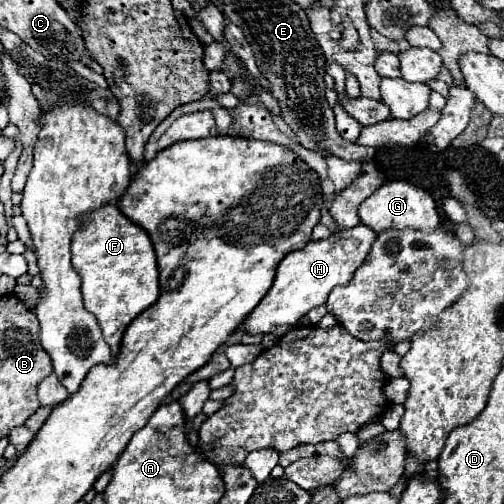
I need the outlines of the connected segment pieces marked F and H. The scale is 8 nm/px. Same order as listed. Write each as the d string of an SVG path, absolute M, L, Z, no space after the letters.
M115 203L103 205L81 217L79 229L73 233L73 267L81 275L81 293L89 313L93 313L103 329L103 337L117 355L121 337L129 323L159 297L157 257L149 235L127 219Z
M357 225L351 231L333 233L329 239L309 241L303 249L285 255L279 261L271 289L259 301L259 307L255 307L251 315L247 315L245 323L241 323L241 329L251 335L263 335L263 333L273 333L275 337L287 335L303 315L307 315L313 307L323 305L327 301L333 287L347 285L351 281L357 267L367 259L375 235L377 233L373 233L369 227Z

